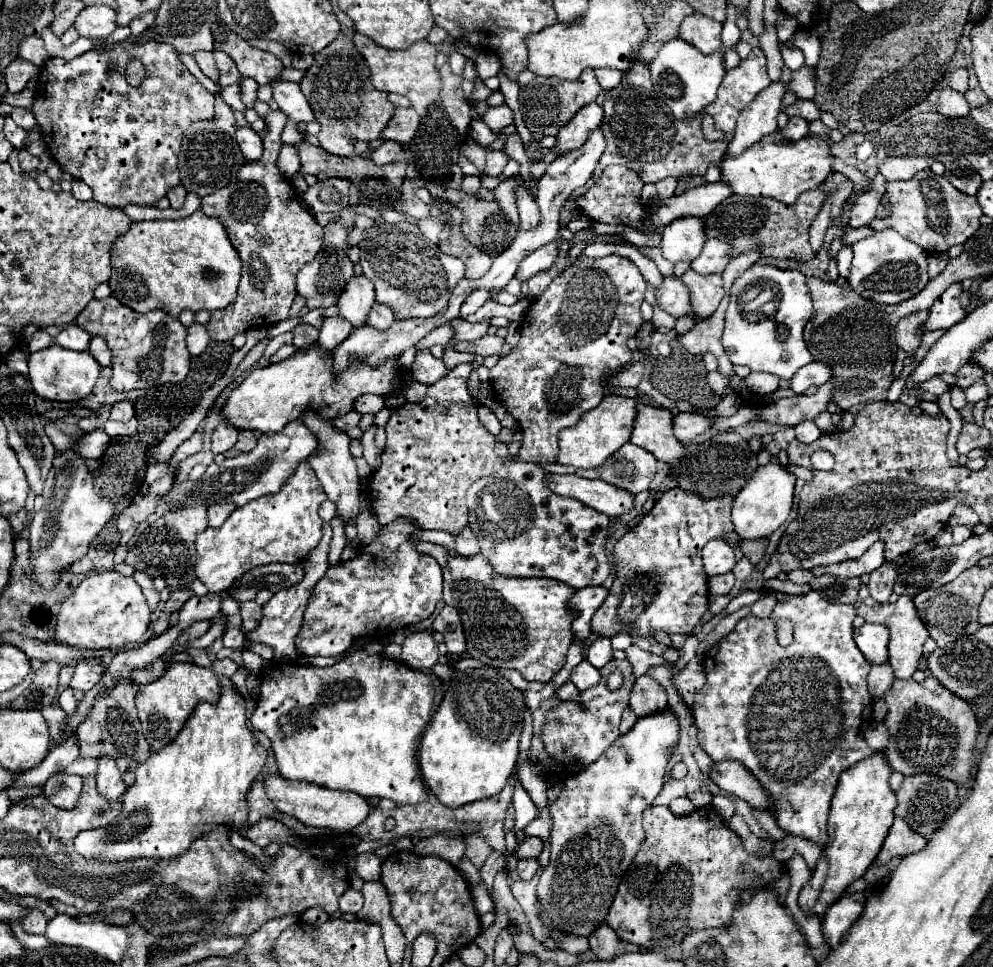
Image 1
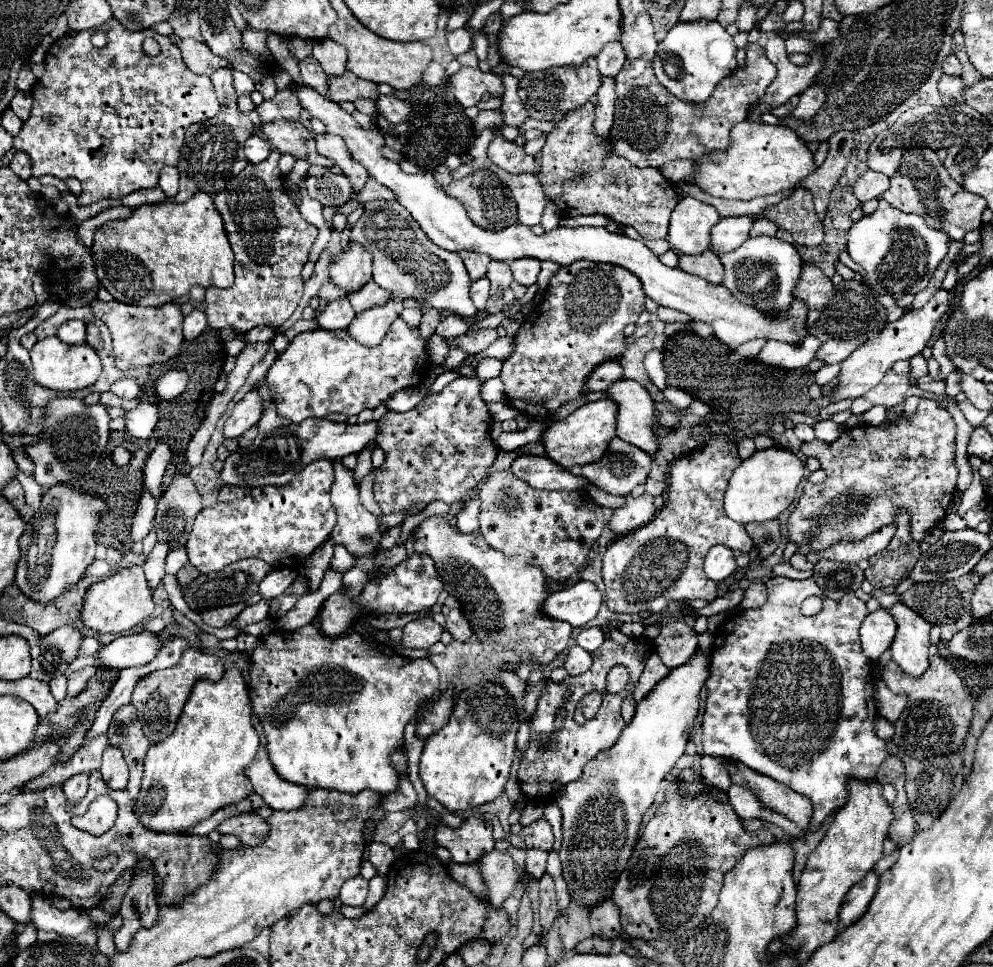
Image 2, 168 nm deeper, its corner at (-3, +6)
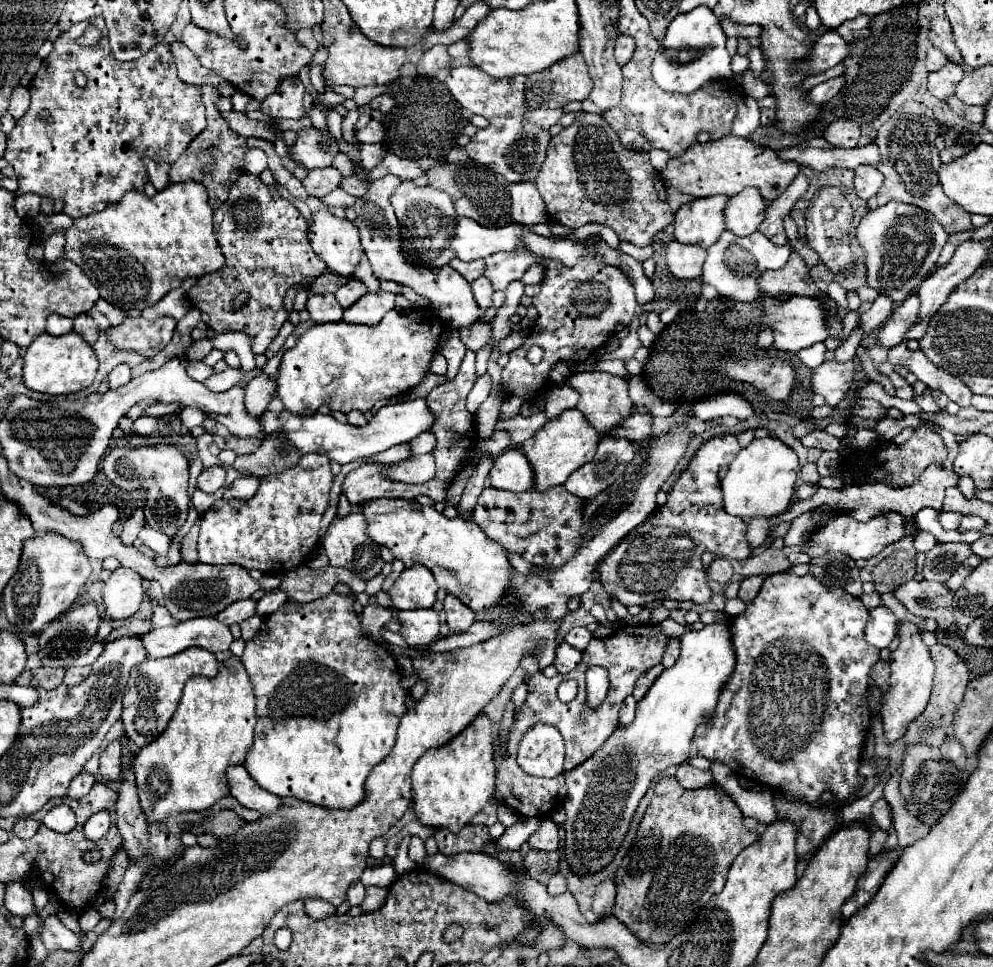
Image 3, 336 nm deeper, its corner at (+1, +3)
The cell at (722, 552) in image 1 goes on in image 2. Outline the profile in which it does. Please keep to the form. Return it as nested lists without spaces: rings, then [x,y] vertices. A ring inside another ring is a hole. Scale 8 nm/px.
[[[711,546],[707,556],[705,556],[705,574],[719,582],[727,576],[731,576],[733,572],[737,570],[737,564],[735,564],[735,556],[733,556],[733,550],[727,548],[727,546]]]

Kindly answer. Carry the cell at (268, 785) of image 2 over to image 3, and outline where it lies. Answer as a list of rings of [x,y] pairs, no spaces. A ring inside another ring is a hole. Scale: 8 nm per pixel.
[[[235,765],[235,767],[229,767],[225,771],[225,779],[229,783],[229,793],[233,799],[237,799],[243,807],[247,809],[255,809],[259,811],[261,815],[265,813],[271,813],[271,811],[277,811],[279,809],[279,803],[281,799],[263,791],[245,771],[243,765]]]

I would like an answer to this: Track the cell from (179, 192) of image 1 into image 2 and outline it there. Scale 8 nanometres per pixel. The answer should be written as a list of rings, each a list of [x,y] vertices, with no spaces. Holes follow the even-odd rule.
[[[163,168],[161,176],[159,176],[159,188],[165,192],[165,196],[175,198],[177,190],[179,190],[179,172],[177,168]]]

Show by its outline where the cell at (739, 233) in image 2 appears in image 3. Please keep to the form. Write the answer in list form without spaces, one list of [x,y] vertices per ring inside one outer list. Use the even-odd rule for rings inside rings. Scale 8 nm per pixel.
[[[747,187],[739,195],[731,197],[725,211],[725,229],[735,235],[751,235],[765,219],[767,201],[763,201],[759,189]]]

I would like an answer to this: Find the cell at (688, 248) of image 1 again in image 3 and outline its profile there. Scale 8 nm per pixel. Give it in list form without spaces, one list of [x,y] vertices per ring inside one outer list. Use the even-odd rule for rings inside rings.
[[[715,195],[693,199],[683,205],[675,217],[675,239],[689,245],[711,247],[725,231],[725,207],[729,197]]]

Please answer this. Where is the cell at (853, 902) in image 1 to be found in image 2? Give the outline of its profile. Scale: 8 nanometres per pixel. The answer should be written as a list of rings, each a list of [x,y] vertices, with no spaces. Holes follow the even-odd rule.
[[[869,872],[861,882],[851,886],[851,890],[847,892],[845,902],[841,906],[841,912],[839,912],[839,920],[843,926],[851,926],[867,912],[869,902],[873,898],[873,882],[877,888],[877,876],[873,872]]]

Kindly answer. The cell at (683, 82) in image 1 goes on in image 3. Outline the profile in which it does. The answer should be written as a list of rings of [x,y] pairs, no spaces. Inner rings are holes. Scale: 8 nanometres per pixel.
[[[701,5],[689,13],[677,15],[669,23],[667,35],[661,41],[661,49],[657,51],[653,61],[655,83],[665,91],[689,95],[707,81],[729,79],[729,77],[733,77],[731,55],[725,49],[725,33],[715,13],[709,7]]]

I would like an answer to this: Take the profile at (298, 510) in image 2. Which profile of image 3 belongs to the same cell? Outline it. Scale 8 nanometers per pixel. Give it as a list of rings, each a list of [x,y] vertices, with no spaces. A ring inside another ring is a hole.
[[[303,455],[297,465],[269,475],[261,481],[261,487],[255,497],[243,499],[221,499],[209,507],[201,519],[199,531],[199,563],[207,565],[241,565],[245,569],[259,569],[261,573],[287,573],[305,563],[305,559],[317,549],[321,517],[329,505],[329,489],[331,489],[333,473],[329,469],[327,455]]]

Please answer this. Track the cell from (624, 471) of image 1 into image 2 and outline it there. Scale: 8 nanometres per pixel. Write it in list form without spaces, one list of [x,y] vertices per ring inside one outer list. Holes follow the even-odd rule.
[[[621,438],[611,440],[605,456],[593,464],[583,466],[583,476],[609,494],[627,496],[633,488],[643,484],[651,472],[651,454],[627,444]]]

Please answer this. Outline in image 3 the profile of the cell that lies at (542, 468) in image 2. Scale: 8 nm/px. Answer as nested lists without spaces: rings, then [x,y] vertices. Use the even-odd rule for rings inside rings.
[[[511,447],[495,457],[489,473],[489,485],[507,491],[527,491],[533,487],[533,471],[525,455]]]

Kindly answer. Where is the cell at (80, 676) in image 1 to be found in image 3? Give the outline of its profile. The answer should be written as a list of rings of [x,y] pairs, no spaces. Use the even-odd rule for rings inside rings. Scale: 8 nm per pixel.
[[[199,617],[171,627],[151,629],[143,635],[143,645],[151,659],[171,657],[189,647],[203,647],[211,653],[227,651],[231,641],[229,627],[213,617]]]

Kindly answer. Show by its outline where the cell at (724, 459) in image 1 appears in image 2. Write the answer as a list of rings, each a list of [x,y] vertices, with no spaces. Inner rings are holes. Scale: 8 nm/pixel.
[[[619,380],[607,388],[607,394],[619,404],[617,436],[649,454],[659,452],[653,400],[649,392],[639,382]]]

